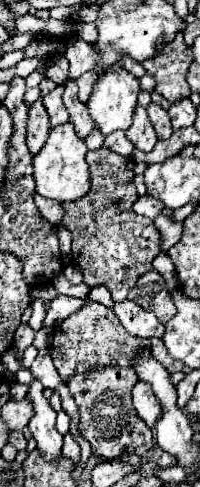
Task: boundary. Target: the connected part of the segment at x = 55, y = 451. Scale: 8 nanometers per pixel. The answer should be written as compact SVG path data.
M34 380L30 384L28 396L34 400L34 420L30 420L28 428L36 440L36 450L42 454L46 462L58 462L62 454L62 434L56 430L56 412L50 408L48 400L42 396L42 384Z

